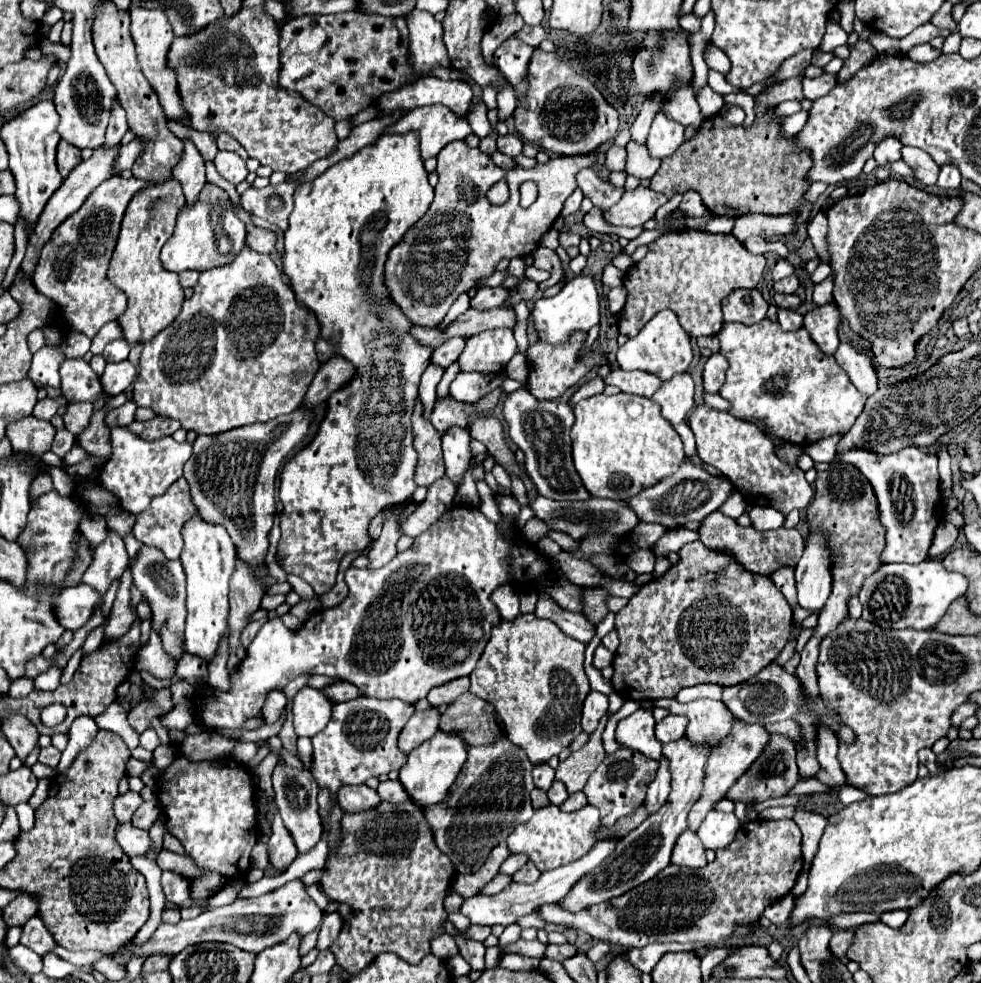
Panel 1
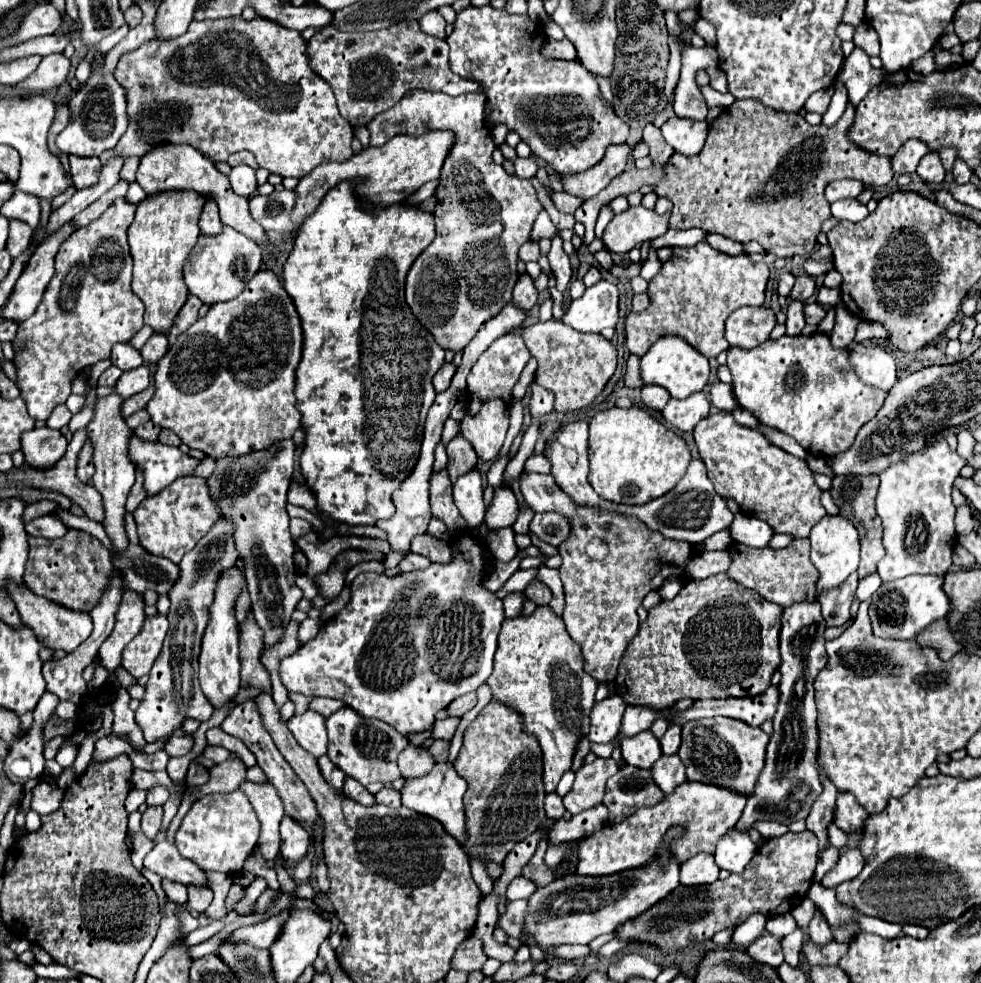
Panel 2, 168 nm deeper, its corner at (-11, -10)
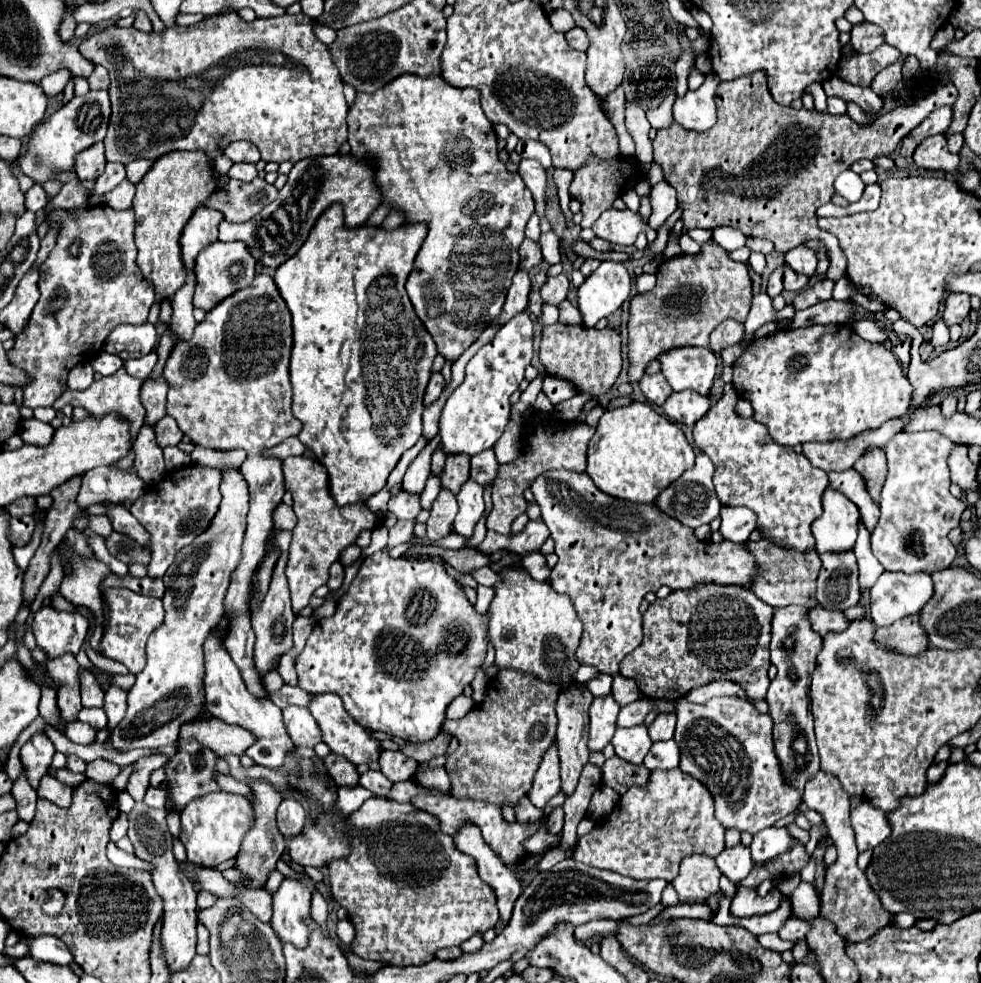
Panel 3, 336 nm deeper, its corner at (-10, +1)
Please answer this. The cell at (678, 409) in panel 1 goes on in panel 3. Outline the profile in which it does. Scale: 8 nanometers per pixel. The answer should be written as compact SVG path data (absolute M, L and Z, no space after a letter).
M695 391L671 393L671 397L667 397L667 401L663 403L665 415L683 425L695 425L709 411L709 407L709 397L703 397Z

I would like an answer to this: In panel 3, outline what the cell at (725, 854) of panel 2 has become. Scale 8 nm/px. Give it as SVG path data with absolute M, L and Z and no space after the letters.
M739 843L735 847L725 847L719 853L719 857L715 857L715 861L717 861L721 873L731 879L731 883L739 883L741 879L745 879L753 867L749 847L745 847L743 843Z

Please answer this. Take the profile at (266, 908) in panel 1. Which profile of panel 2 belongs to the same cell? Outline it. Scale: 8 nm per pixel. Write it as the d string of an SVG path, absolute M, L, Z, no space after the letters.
M284 910L282 914L278 914L278 916L274 916L274 918L266 920L266 922L240 928L234 934L230 934L224 940L224 944L246 942L246 944L252 944L256 948L270 948L270 944L274 944L276 936L280 934L280 928L282 928L282 924L284 924L286 918L288 918L288 910Z

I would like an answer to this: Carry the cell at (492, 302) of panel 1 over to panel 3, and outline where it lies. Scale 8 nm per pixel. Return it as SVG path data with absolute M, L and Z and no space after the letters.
M525 239L523 241L523 245L521 245L521 249L519 249L519 255L521 255L521 263L519 263L519 269L523 269L523 271L533 271L535 267L539 267L541 265L541 247L539 247L539 243L533 243L533 241L529 241L529 239Z

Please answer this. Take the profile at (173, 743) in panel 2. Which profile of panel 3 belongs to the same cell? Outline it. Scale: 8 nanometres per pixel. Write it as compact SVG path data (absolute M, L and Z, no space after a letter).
M215 717L209 721L191 721L181 725L179 739L195 739L209 747L215 755L243 755L245 749L255 742L254 734L247 729L239 729L239 725L227 725Z

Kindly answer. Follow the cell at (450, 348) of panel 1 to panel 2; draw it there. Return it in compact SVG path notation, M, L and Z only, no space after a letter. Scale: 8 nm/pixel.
M450 362L450 364L444 364L444 366L436 372L436 376L434 376L434 390L436 390L436 392L448 390L454 372L456 372L456 366L454 366L452 362Z

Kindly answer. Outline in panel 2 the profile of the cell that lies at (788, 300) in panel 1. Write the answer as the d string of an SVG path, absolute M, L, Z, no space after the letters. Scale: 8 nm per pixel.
M806 304L804 306L804 314L806 314L806 324L814 324L818 326L820 320L826 316L826 308L822 308L820 304Z

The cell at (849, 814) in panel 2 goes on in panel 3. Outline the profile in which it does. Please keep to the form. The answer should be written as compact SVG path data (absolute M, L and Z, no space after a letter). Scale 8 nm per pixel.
M851 797L851 825L857 837L857 849L873 849L881 841L887 839L891 827L887 825L887 817L883 811L875 809L869 801L861 797Z

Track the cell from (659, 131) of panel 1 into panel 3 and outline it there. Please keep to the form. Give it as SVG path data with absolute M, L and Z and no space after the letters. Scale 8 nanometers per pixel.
M715 73L705 75L705 83L697 91L687 91L673 103L673 119L687 131L707 131L715 125L715 89L719 85Z

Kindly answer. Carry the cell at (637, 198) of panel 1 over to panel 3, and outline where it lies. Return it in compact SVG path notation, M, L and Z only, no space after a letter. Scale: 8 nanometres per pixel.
M607 209L591 229L595 231L597 237L625 247L633 245L641 231L646 233L649 243L652 243L657 236L656 231L641 219L639 213L633 213L629 209L623 209L623 211Z

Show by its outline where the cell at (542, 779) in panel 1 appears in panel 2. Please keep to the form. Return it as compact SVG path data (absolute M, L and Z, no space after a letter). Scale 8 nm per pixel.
M548 794L546 796L544 810L546 810L546 818L548 820L560 820L564 816L564 812L566 812L566 808L562 804L562 798L558 794Z

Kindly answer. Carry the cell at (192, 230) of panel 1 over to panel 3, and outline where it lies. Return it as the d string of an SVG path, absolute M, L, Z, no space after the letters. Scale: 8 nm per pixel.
M213 241L199 253L195 259L195 297L193 305L201 307L205 311L213 309L219 301L233 295L235 291L251 285L255 277L255 259L251 257L247 245L243 241Z

